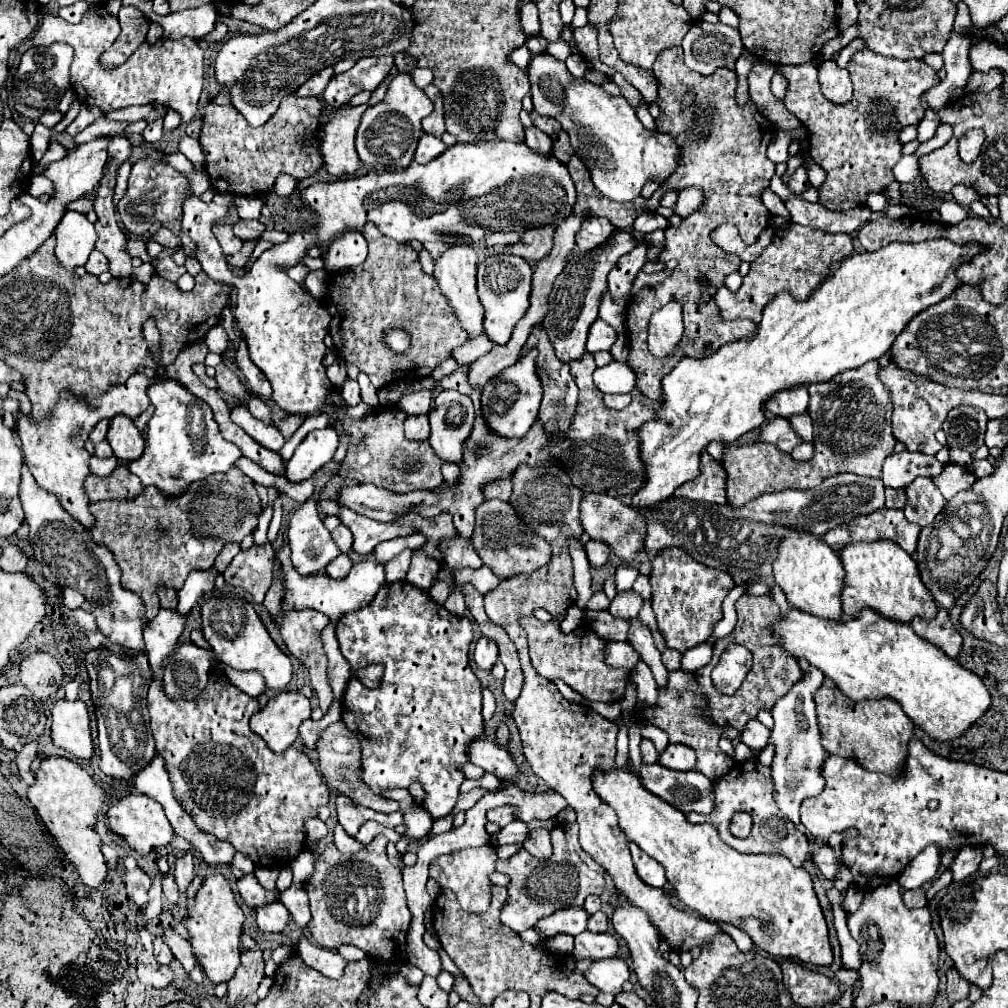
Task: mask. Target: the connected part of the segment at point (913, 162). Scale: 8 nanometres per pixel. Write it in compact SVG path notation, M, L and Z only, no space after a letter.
M905 155L895 167L893 167L895 179L899 183L909 183L919 175L919 157L917 155Z

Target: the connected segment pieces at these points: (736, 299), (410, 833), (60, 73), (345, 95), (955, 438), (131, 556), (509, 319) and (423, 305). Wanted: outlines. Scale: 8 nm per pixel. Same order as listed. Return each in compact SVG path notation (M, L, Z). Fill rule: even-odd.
M791 223L787 229L777 229L773 243L751 263L749 273L743 277L743 285L739 291L729 291L721 287L715 295L719 305L719 313L723 319L753 319L755 323L761 321L763 307L771 301L777 291L791 289L791 293L799 299L805 299L823 279L827 269L833 263L839 263L853 255L853 239L849 235L827 235L823 231L801 227Z
M407 789L387 791L385 797L395 799L395 801L401 805L405 831L401 833L401 839L399 839L395 845L397 845L397 851L403 855L409 843L415 843L415 841L427 837L427 833L431 831L435 819L433 819L433 815L431 815L423 805L419 805L419 803L411 797L411 793L409 793Z
M53 43L49 47L31 47L23 53L19 69L13 77L11 97L17 113L37 121L43 113L55 111L65 91L71 87L69 83L69 65L73 59L73 49L65 43Z
M365 57L359 59L349 71L335 75L325 93L323 99L331 105L331 107L339 107L345 105L347 101L351 101L351 97L359 91L373 91L381 85L381 81L389 75L389 71L393 69L395 59L389 57Z
M965 405L951 409L947 421L943 423L947 445L975 453L985 443L987 421L989 419L983 413L983 409L965 407Z
M235 469L195 481L175 497L145 487L135 501L99 501L89 509L97 519L91 529L93 541L111 549L121 569L121 585L143 599L149 619L161 609L157 595L161 585L179 591L189 571L211 569L227 543L241 543L255 531L263 511L255 483Z
M491 255L477 267L477 289L479 301L485 307L485 335L493 343L507 343L515 325L531 305L531 265L517 255Z
M371 223L363 229L363 237L369 243L369 257L363 271L351 267L331 275L329 291L323 297L323 305L329 307L333 317L329 331L339 357L367 373L377 389L397 383L399 379L413 377L413 381L417 381L429 377L431 371L449 359L453 349L463 345L469 337L459 327L435 277L423 273L413 247L395 243L391 237L381 235ZM387 327L401 327L411 333L413 341L407 353L395 355L383 345L383 329Z

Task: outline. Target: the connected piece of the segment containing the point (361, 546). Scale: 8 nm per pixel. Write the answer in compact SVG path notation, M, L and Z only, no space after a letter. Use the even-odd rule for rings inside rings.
M341 509L341 523L347 525L355 537L353 541L353 551L359 555L369 555L373 547L381 541L395 539L401 535L411 535L415 533L411 527L401 527L397 523L377 523L375 519L361 517L349 509Z

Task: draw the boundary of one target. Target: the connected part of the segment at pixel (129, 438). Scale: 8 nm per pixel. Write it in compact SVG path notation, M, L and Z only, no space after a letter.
M115 415L109 425L107 441L111 443L113 455L121 461L139 459L139 455L145 449L145 439L141 431L133 425L133 419L127 415Z

